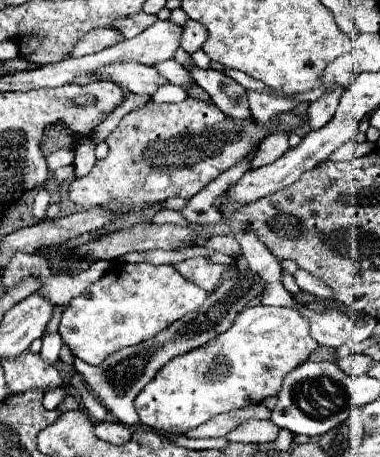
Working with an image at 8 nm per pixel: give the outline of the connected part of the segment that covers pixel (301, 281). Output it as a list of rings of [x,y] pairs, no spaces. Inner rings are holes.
[[[297,270],[293,276],[295,276],[297,286],[299,286],[303,292],[309,292],[309,294],[313,294],[313,296],[317,296],[317,298],[331,298],[331,292],[323,286],[323,282],[319,282],[315,276],[307,274],[305,270]]]

